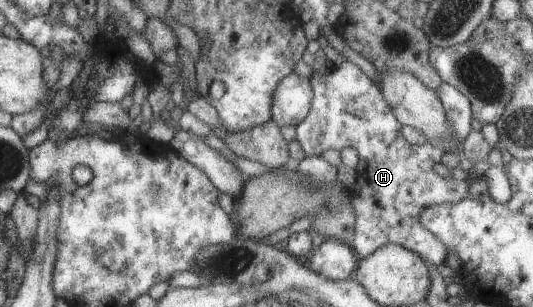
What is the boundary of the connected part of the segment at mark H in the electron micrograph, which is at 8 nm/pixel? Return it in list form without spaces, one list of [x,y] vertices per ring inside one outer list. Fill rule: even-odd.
[[[344,60],[339,65],[329,65],[327,69],[325,75],[319,75],[313,71],[312,76],[309,77],[309,85],[312,90],[309,115],[296,126],[295,139],[306,156],[317,156],[329,149],[341,150],[345,147],[352,147],[357,151],[359,161],[353,167],[357,175],[354,182],[357,186],[357,195],[353,197],[352,201],[353,210],[356,211],[356,223],[353,242],[350,244],[356,251],[357,257],[364,259],[384,244],[393,243],[417,253],[423,262],[427,261],[432,266],[445,263],[445,247],[437,241],[437,237],[433,237],[427,229],[421,227],[419,213],[421,213],[421,209],[429,207],[429,205],[457,203],[467,197],[466,184],[460,184],[454,179],[442,179],[433,171],[433,165],[439,163],[439,159],[441,159],[441,155],[445,154],[447,147],[431,145],[429,142],[423,145],[407,143],[401,135],[401,125],[394,120],[393,111],[385,103],[379,89],[353,63]]]

